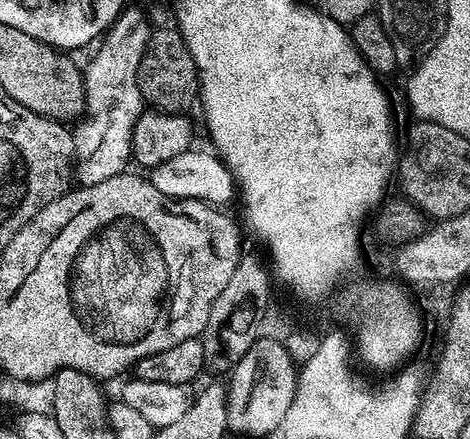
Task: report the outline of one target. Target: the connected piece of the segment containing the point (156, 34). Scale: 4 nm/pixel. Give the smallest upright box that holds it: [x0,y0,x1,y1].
[136,27,200,115]

